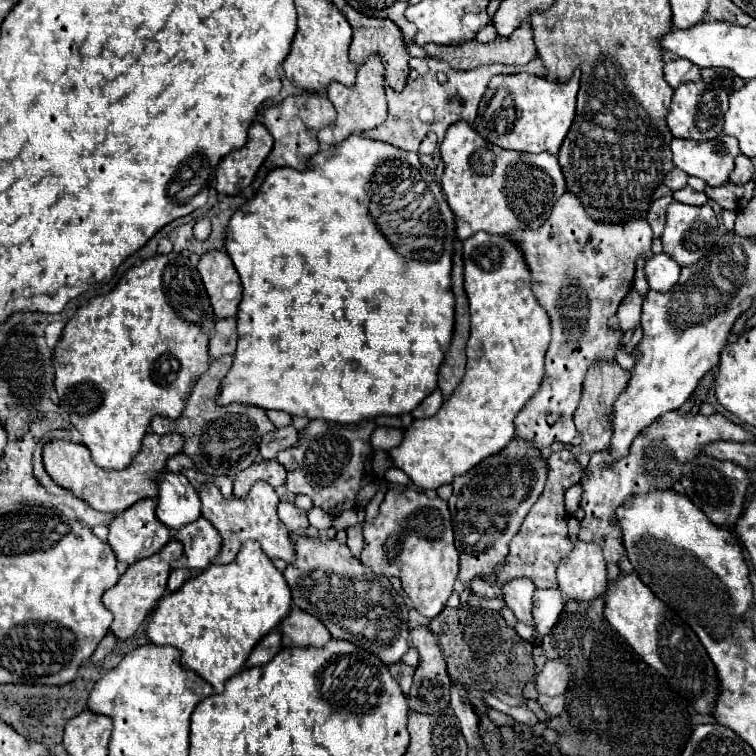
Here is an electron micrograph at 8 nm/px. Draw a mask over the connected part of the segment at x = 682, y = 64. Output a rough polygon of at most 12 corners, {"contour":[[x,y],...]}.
{"contour":[[684,58],[668,62],[664,76],[672,88],[702,78]]}

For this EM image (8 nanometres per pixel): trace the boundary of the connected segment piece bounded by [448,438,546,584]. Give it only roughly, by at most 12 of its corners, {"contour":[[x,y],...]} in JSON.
{"contour":[[512,440],[452,486],[464,584],[494,578],[546,482]]}

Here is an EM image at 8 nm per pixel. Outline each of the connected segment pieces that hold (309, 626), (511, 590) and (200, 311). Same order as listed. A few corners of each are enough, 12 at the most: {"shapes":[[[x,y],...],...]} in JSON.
{"shapes":[[[300,608],[282,620],[284,646],[322,648],[324,624]],[[528,578],[510,580],[504,600],[516,618],[532,620],[534,584]],[[176,252],[66,322],[60,408],[126,468],[208,370],[216,316]]]}

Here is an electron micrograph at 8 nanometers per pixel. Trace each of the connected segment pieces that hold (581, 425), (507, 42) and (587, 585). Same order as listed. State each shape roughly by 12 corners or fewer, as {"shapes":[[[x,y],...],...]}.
{"shapes":[[[614,362],[588,370],[574,412],[578,454],[610,446],[612,408],[630,380]],[[528,20],[508,38],[436,46],[454,70],[482,64],[526,64],[536,58]],[[578,542],[558,564],[558,590],[576,602],[604,596],[606,562]]]}

